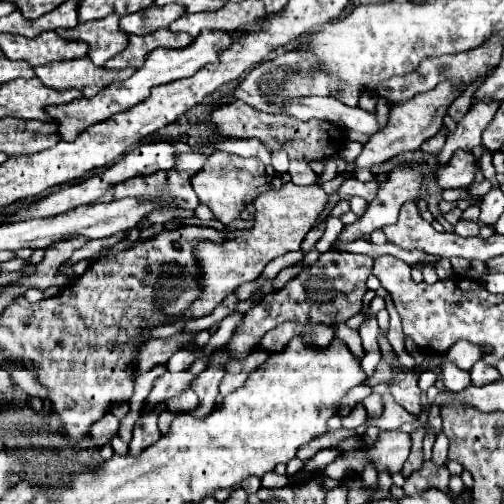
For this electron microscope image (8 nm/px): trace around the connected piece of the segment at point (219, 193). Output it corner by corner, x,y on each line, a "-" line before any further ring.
216,151
208,157
202,171
192,177
192,187
194,187
200,203
208,205
220,223
228,225
230,221
242,217
242,213
246,209
246,193
250,189
264,187
266,181
268,181
268,173
266,173
266,167
262,161
244,159
244,157
238,157
232,153

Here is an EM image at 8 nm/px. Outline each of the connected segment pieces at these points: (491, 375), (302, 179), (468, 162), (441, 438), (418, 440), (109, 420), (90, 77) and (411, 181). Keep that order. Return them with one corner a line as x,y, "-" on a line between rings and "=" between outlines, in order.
478,361
472,367
470,375
472,375
472,385
478,385
478,387
488,385
488,383
494,383
496,379
500,379
500,373
496,371
496,367
492,367
492,365
484,363
484,361
=
298,159
290,161
288,173
290,173
290,179
292,179
296,185
312,185
312,183
318,181
318,175
310,169
310,165
304,163
304,161
298,161
=
456,151
446,165
436,167
436,181
442,189
458,189
474,181
476,163
468,151
=
444,433
436,435
436,443
434,443
434,449
432,449
432,461
436,465
446,465
448,463
448,459
446,459
448,445
450,445
450,441
448,441
448,437
=
416,429
416,431
412,431
412,435
410,435
410,439
412,439
412,449
410,449
410,455
408,455
408,459
406,459
406,463
404,463
404,467
402,467
402,475
404,477
410,477
414,471
418,471
420,467
422,467
422,463
424,463
424,455
422,455
422,439
424,439
424,433
426,433
426,429
=
108,413
104,419
100,419
100,423
94,423
92,431
90,431
94,445
102,447
110,437
114,437
118,433
118,425
120,425
120,421
112,413
=
88,57
74,59
68,63
52,63
52,67
36,67
36,77
50,89
78,89
84,97
94,97
98,91
108,87
110,83
126,81
136,69
124,71
108,71
104,67
96,67
=
398,165
388,179
380,185
376,199
368,205
366,213
352,225
346,225
338,235
338,243
346,245
350,241
362,239
372,231
392,225
398,219
398,211
406,201
416,201
420,197
422,177
414,167

